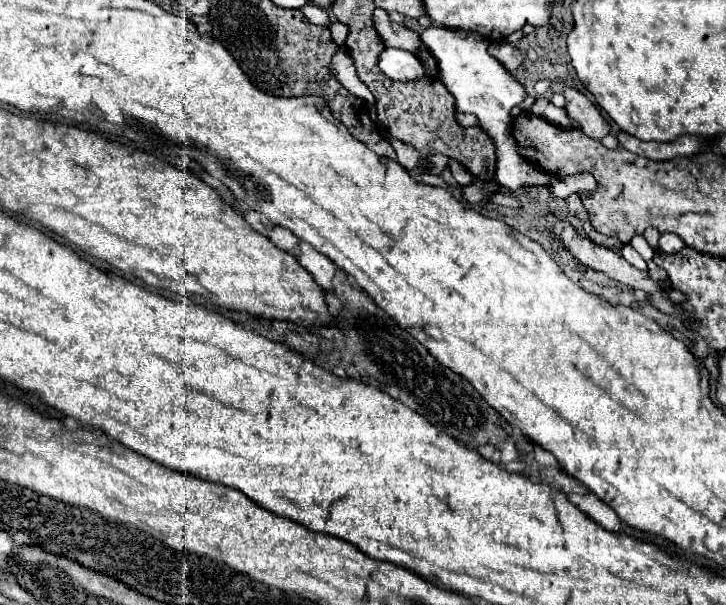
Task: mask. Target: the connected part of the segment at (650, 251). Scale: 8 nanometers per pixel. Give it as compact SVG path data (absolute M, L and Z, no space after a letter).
M638 235L638 237L632 237L632 241L630 241L630 245L646 259L646 261L650 261L652 257L654 257L654 247L650 247L650 243L644 239L644 235Z

